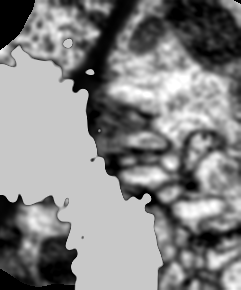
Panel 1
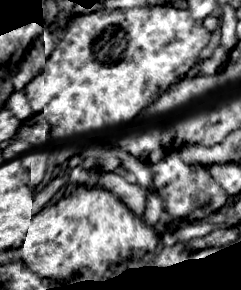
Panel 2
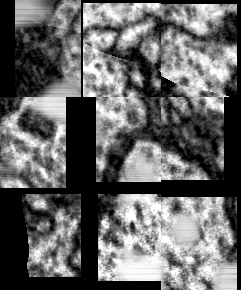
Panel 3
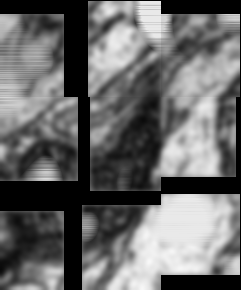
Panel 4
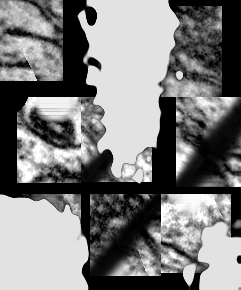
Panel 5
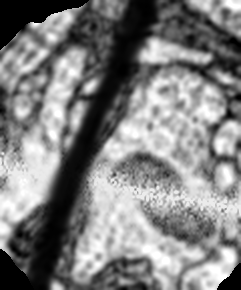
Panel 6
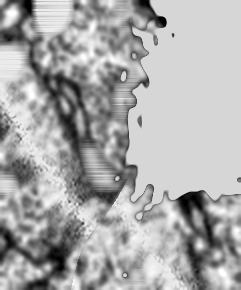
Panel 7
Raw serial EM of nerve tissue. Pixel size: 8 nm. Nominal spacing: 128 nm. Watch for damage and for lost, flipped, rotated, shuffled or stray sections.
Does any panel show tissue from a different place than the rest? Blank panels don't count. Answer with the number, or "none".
4

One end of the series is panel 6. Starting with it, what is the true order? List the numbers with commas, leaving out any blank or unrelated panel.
6, 5, 2, 7, 3, 1

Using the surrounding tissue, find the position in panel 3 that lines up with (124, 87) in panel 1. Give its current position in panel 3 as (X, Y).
(122, 115)

